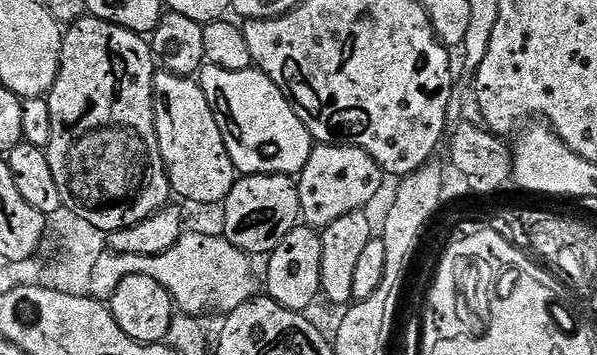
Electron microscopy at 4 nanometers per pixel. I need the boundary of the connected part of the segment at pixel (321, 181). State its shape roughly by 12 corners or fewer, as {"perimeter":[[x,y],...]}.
{"perimeter":[[315,146],[296,179],[305,226],[369,208],[382,168],[359,147]]}

